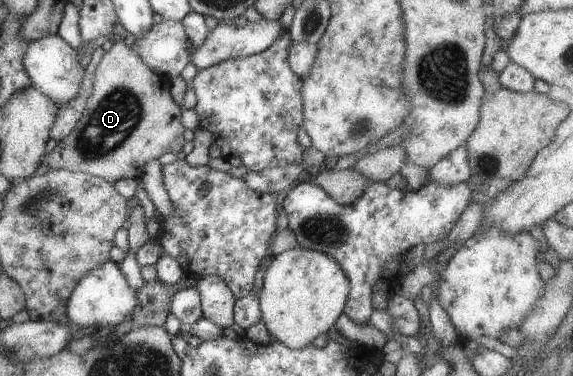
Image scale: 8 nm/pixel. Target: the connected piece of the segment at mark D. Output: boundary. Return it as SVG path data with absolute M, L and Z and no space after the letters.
M117 31L112 44L103 54L94 71L91 93L75 127L63 138L50 153L42 157L41 164L48 165L49 170L66 169L72 172L85 172L112 184L118 179L129 177L139 181L143 166L153 158L165 152L177 153L184 143L183 125L179 120L180 108L175 105L169 94L170 80L156 74L143 63L135 50L129 45L126 35Z

